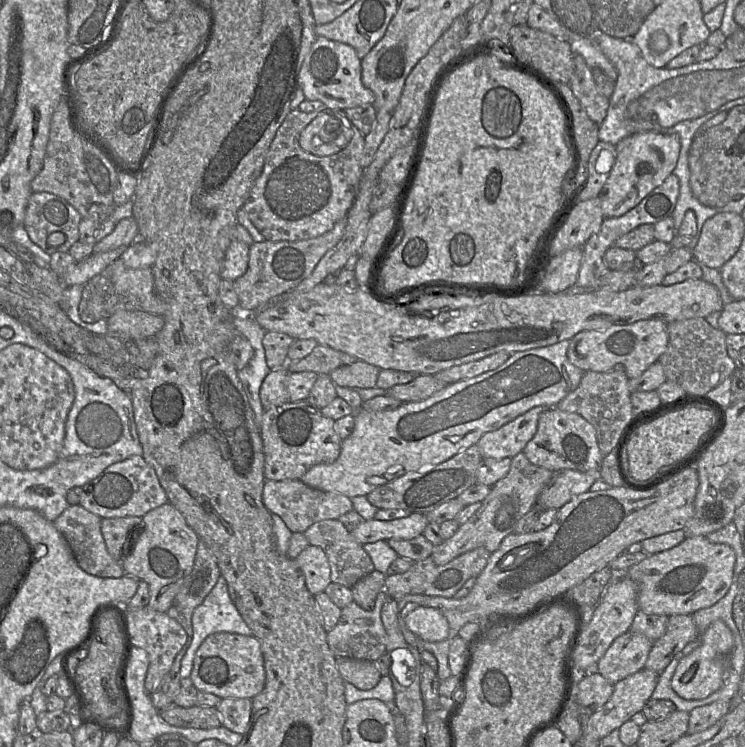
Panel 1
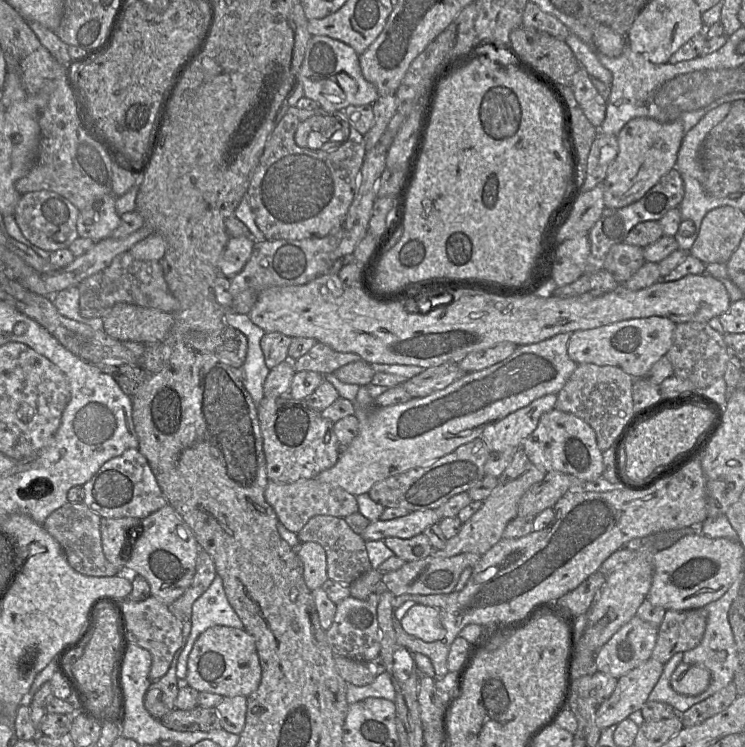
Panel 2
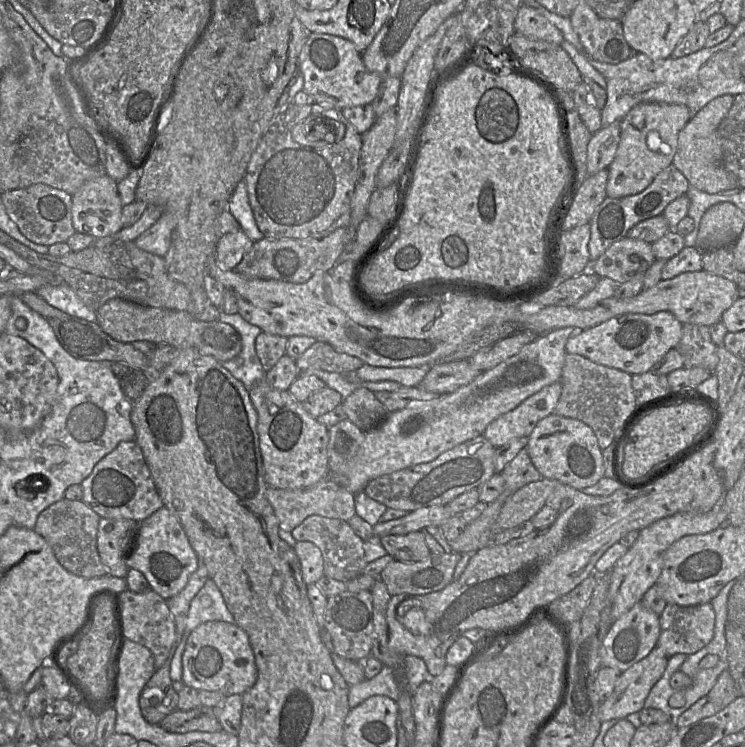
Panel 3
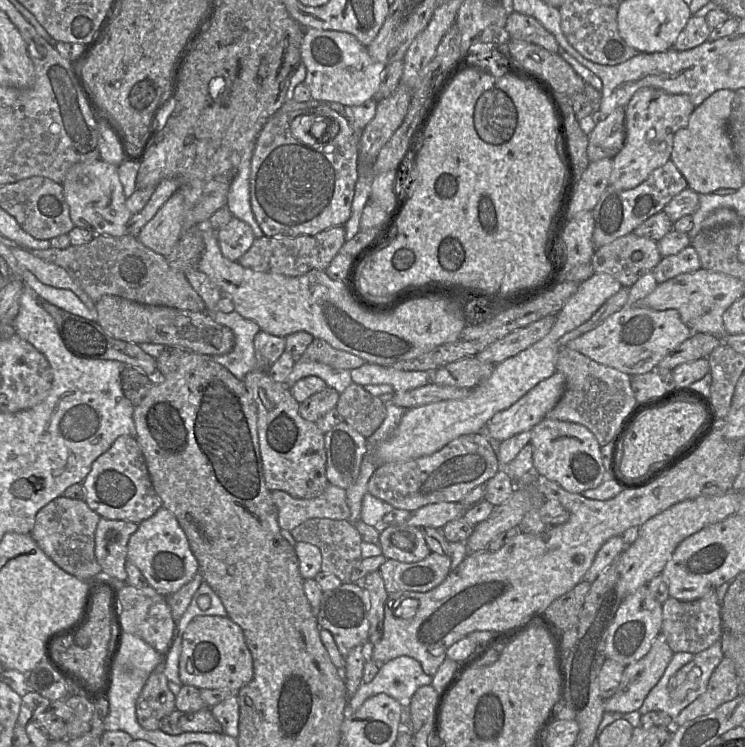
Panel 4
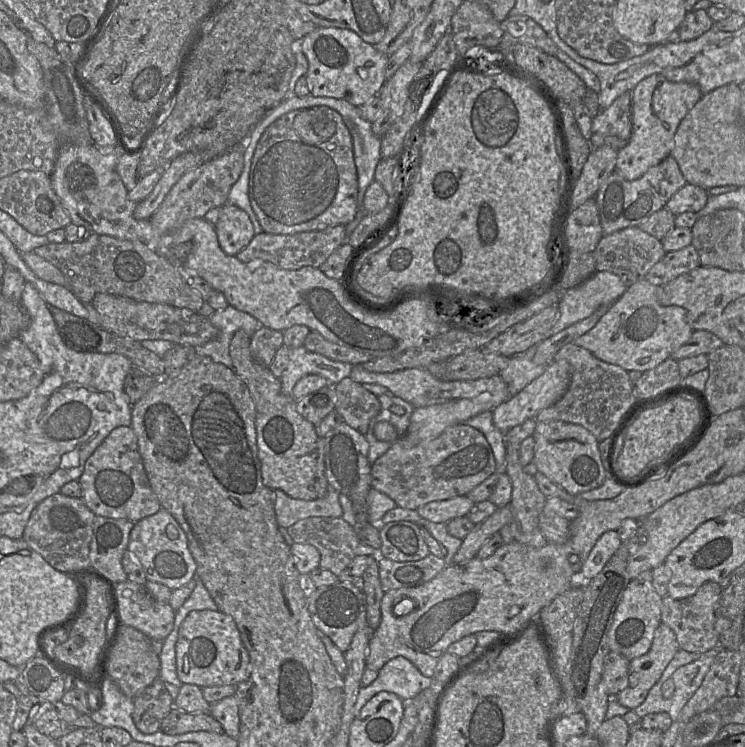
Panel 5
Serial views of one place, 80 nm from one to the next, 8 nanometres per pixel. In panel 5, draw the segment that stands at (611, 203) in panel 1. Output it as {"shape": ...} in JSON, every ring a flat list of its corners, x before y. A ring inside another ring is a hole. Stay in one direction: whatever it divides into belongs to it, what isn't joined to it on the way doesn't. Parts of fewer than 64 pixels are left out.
{"shape":[[659,74,651,75,640,81,631,93,632,133,627,145,618,152,615,170,628,181,641,178,649,168,658,165,671,155,674,149,674,136,681,121,703,96,697,85,671,82]]}

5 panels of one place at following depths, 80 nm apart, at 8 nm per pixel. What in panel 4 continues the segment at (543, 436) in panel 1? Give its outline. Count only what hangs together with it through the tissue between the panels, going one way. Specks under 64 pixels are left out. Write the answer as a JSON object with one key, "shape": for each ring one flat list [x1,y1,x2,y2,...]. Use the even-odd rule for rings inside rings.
{"shape":[[544,418,531,430,533,464,540,475,558,483,571,493,581,494,598,487,608,476,601,456,601,446,585,426]]}

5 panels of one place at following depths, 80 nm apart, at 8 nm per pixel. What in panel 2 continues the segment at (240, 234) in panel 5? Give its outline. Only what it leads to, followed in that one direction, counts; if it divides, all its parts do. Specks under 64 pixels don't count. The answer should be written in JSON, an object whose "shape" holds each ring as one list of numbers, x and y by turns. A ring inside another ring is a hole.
{"shape":[[230,237,218,262,218,273,232,278,242,271,247,264,254,247,254,240,249,237]]}

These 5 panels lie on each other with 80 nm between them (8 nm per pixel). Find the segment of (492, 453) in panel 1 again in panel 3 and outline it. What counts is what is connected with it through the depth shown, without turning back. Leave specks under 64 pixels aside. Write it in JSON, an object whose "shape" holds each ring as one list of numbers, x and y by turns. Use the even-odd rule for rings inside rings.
{"shape":[[554,382,526,398,513,410,493,420,483,436,495,447,512,439,529,437,537,423,554,412,561,395,561,383]]}

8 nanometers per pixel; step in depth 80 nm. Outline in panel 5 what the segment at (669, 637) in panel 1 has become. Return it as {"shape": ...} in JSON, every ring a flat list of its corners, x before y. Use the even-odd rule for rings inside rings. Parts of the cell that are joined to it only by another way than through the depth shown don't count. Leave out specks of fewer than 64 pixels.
{"shape":[[707,581,699,587,694,595,687,598,674,599,669,595,663,597,661,622,673,630,680,649,706,653,719,647,719,638,715,629,715,611,721,592,722,587,719,583]]}

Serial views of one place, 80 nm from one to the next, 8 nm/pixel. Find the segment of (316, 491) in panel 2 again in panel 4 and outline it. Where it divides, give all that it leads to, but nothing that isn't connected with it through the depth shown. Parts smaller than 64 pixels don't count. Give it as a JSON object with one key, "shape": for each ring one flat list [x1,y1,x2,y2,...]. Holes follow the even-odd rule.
{"shape":[[328,484,322,494,311,499,295,498,287,492,280,490,273,491,272,497,278,509,279,526,288,531,312,518,348,520,350,516,350,508,346,500,346,490,332,484]]}

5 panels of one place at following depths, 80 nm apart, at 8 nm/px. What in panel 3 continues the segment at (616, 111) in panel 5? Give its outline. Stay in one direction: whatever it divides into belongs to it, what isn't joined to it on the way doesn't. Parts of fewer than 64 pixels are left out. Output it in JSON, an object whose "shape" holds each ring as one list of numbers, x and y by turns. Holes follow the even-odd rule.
{"shape":[[620,122,601,128,592,135,587,150,587,172,592,176,608,169,620,143]]}

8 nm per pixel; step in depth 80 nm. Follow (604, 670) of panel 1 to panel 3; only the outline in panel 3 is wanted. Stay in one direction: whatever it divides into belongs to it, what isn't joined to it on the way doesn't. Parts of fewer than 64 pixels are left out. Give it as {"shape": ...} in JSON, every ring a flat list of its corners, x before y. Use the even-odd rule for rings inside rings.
{"shape":[[642,602,636,603,612,624,604,638,601,646,602,666,626,671,650,654,657,646,660,633,660,616,646,608]]}

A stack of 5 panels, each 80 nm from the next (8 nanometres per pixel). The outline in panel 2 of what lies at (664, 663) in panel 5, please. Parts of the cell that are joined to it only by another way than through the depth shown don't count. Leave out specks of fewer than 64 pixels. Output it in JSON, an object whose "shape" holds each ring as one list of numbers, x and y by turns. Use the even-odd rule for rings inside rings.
{"shape":[[650,658,624,676,620,677,610,698,602,703,597,709,597,726,603,730,612,725,618,725,623,720,629,718,632,713,641,710,660,679,664,671,664,666,665,665,661,662]]}

